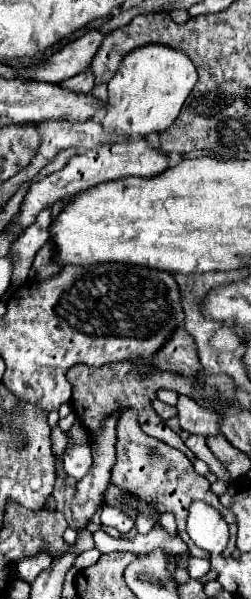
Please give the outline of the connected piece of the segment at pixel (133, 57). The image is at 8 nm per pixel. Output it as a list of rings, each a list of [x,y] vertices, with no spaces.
[[[162,43],[136,47],[126,59],[122,59],[118,73],[108,83],[108,111],[102,125],[110,133],[128,137],[160,133],[176,121],[186,97],[194,89],[194,83],[198,83],[196,67],[182,51]]]

